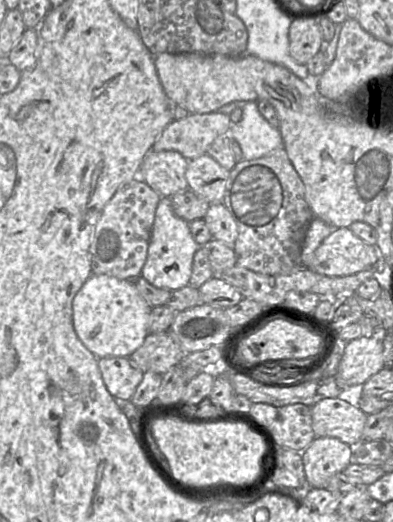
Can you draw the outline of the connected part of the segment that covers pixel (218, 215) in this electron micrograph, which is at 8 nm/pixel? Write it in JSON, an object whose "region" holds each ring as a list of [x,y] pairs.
{"region":[[[212,203],[204,217],[212,239],[233,248],[238,236],[235,220],[223,203]]]}

